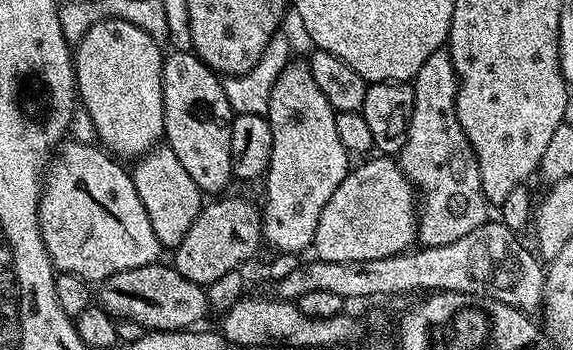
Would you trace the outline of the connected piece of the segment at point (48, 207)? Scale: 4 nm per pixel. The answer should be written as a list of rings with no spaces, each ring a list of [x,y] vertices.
[[[70,140],[61,147],[60,153],[62,155],[55,162],[51,161],[49,163],[48,173],[44,178],[42,201],[38,204],[38,223],[42,229],[42,239],[46,241],[46,251],[50,257],[50,262],[54,265],[55,271],[64,274],[79,274],[88,283],[101,284],[106,279],[111,278],[116,272],[128,272],[132,268],[144,268],[145,266],[155,265],[159,261],[158,253],[163,253],[164,247],[162,241],[156,236],[156,232],[152,230],[152,220],[148,220],[148,212],[140,200],[140,192],[136,192],[136,184],[131,171],[127,167],[125,170],[122,167],[125,165],[117,157],[111,156],[105,149],[99,148],[97,145],[89,146],[88,144],[80,144]]]

